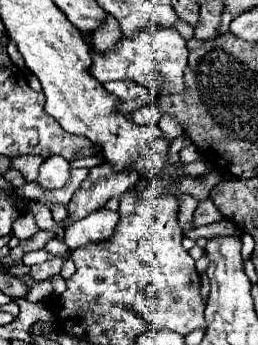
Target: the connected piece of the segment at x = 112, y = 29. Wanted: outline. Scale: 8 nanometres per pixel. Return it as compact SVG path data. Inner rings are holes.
M107 16L103 28L97 30L97 32L93 32L93 36L91 36L91 40L93 40L93 50L95 50L95 52L107 52L107 50L111 50L121 38L123 38L123 34L121 34L119 24L115 22L113 16Z

